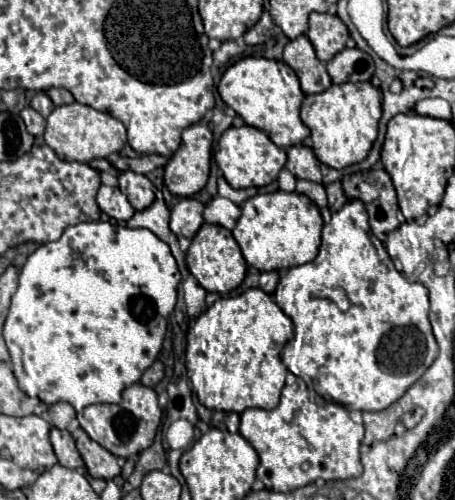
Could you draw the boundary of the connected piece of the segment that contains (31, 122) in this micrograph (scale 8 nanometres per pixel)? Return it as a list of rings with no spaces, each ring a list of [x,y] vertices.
[[[26,106],[26,108],[20,112],[20,116],[22,116],[22,120],[24,120],[24,124],[26,124],[26,128],[28,128],[28,132],[30,132],[32,136],[42,136],[42,134],[44,134],[46,120],[44,120],[36,110],[32,110],[30,106]]]

